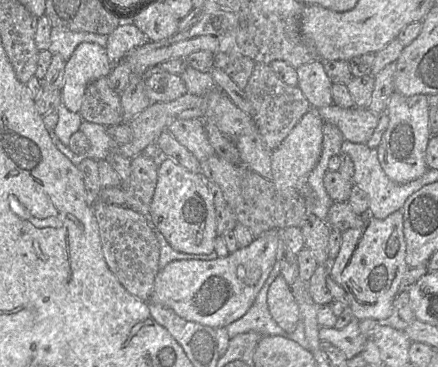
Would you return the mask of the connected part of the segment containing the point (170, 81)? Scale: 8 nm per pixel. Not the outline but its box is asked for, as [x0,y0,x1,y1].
[142,66,187,103]

